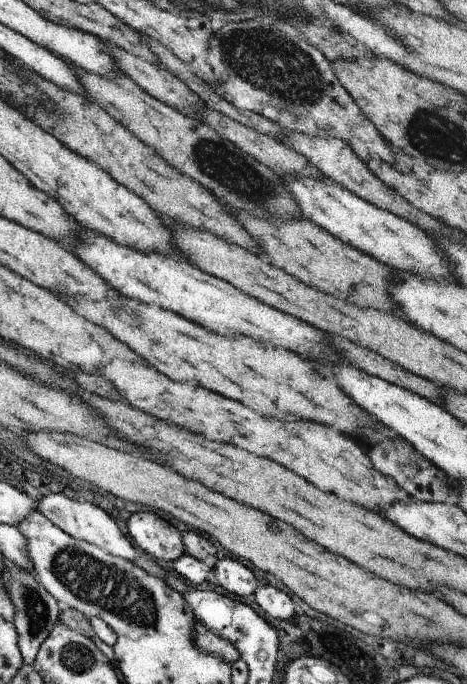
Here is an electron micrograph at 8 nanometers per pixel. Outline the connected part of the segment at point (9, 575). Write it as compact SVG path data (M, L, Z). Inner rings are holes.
M7 562L3 572L3 580L9 589L10 598L17 608L16 626L20 640L21 655L27 665L34 664L40 645L48 638L53 626L58 623L61 615L57 600L38 581L33 573L20 569Z

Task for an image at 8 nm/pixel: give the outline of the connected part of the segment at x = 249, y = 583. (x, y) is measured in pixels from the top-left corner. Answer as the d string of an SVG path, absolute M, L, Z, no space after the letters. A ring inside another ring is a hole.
M234 558L215 560L211 565L211 577L216 584L222 586L228 594L234 596L250 596L256 590L256 578L252 570Z

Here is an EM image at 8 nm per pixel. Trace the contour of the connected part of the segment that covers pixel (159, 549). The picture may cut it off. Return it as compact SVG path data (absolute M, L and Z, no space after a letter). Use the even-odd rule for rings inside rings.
M136 512L128 520L127 534L148 556L166 562L175 561L184 554L182 534L154 512Z

